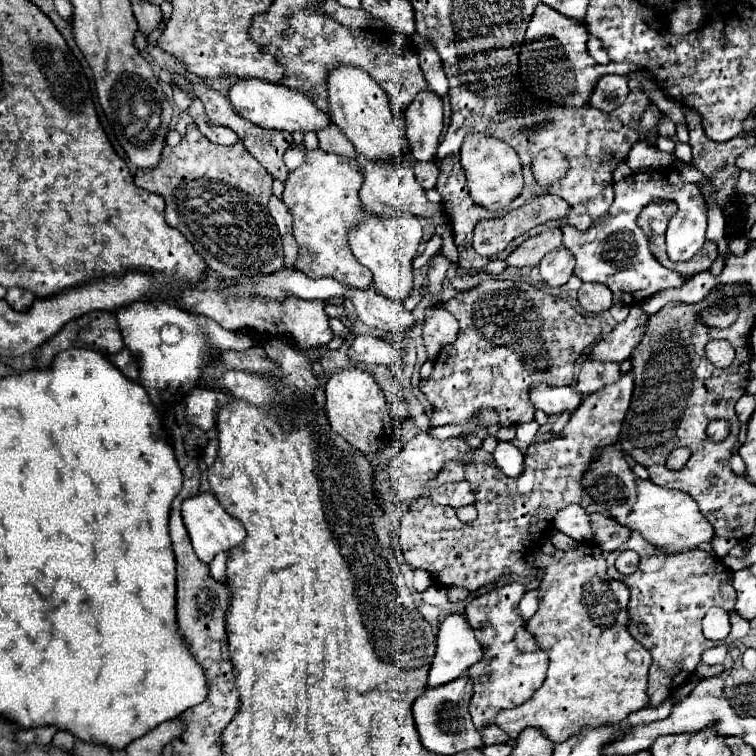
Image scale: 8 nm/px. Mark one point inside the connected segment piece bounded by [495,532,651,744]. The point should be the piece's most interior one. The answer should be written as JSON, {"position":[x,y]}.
{"position":[597,674]}

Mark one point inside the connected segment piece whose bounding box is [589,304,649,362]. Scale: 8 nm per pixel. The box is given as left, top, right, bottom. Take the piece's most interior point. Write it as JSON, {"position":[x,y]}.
{"position":[621,341]}

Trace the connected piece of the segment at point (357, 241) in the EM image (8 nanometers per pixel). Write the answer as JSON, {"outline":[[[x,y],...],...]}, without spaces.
{"outline":[[[363,212],[363,220],[349,230],[349,246],[353,256],[373,272],[373,284],[379,294],[403,302],[413,290],[413,258],[417,256],[417,248],[421,242],[421,222],[413,214],[401,216],[373,216],[371,212]]]}

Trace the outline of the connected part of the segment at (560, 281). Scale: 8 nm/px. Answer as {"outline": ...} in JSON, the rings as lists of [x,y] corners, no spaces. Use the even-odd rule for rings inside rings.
{"outline":[[[567,248],[551,250],[539,264],[541,280],[547,288],[559,288],[563,286],[571,274],[573,274],[573,256],[569,256]]]}

